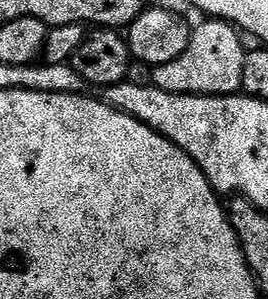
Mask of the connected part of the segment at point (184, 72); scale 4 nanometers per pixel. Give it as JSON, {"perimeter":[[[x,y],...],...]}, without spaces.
{"perimeter":[[[205,19],[189,38],[187,51],[171,63],[152,66],[153,84],[168,93],[199,94],[200,97],[231,97],[241,93],[243,59],[247,52],[242,34],[228,21]]]}

